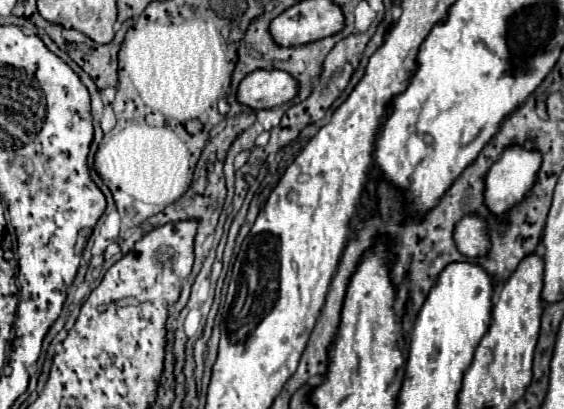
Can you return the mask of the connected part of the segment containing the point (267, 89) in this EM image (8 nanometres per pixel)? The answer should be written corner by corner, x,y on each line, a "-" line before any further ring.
255,70
241,80
235,96
253,110
273,108
297,96
297,80
283,70

